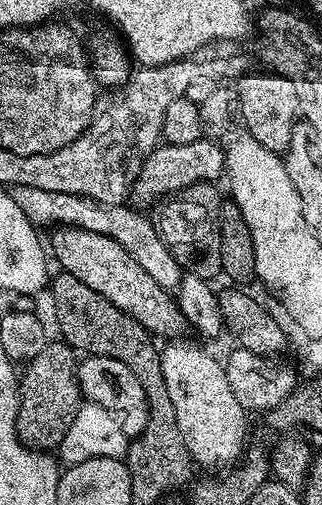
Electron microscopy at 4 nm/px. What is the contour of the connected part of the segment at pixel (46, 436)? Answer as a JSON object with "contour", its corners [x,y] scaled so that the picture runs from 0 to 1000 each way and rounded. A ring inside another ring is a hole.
{"contour":[[[155,673],[75,725],[59,747],[59,792],[53,798],[53,859],[65,875],[96,889],[174,891],[196,877],[196,861],[227,820],[258,800],[252,768],[239,764],[242,701],[230,685],[199,673]]]}

